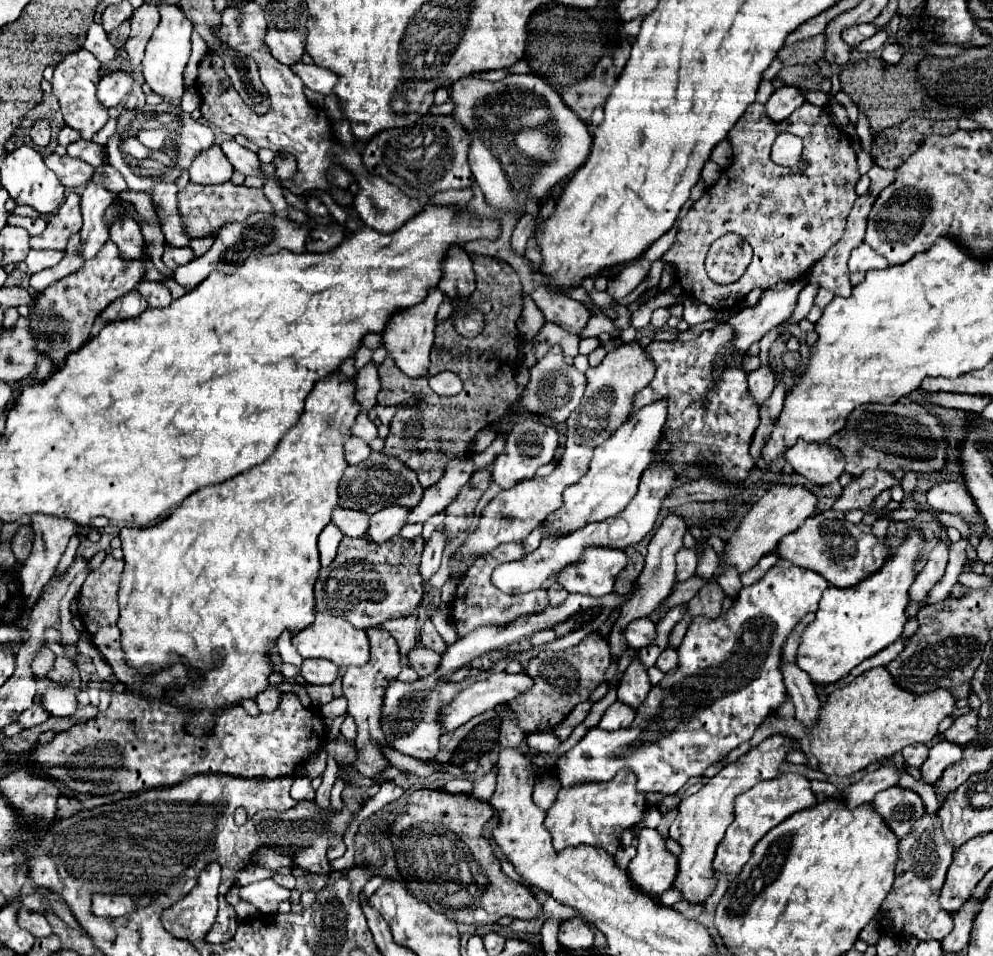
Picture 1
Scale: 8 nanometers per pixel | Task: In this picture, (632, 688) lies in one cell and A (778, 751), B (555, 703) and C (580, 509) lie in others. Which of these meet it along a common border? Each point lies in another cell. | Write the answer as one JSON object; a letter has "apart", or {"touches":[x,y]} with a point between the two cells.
{"A":"apart","B":"apart","C":"apart"}

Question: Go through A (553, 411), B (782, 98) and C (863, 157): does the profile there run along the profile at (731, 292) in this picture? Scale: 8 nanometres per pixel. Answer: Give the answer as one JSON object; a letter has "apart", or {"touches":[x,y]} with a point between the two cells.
{"A":"apart","B":{"touches":[772,118]},"C":{"touches":[857,166]}}

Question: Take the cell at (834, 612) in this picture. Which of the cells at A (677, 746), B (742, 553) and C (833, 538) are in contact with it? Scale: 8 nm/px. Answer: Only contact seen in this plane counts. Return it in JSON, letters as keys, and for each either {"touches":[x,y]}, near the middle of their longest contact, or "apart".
{"A":{"touches":[820,598]},"B":"apart","C":{"touches":[862,578]}}

